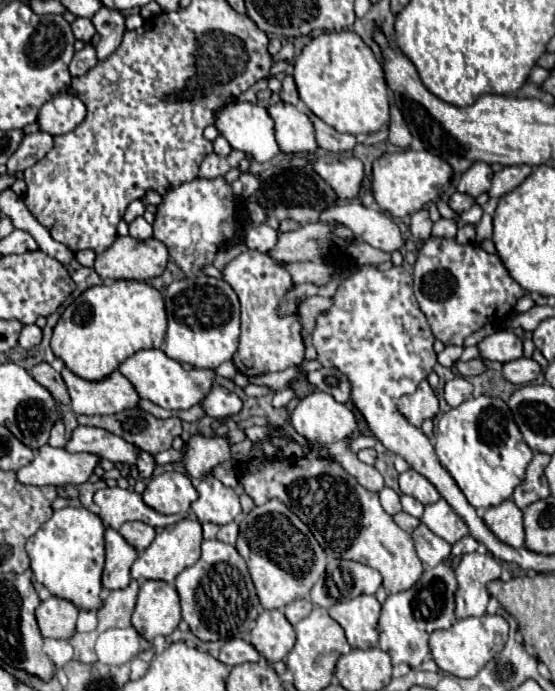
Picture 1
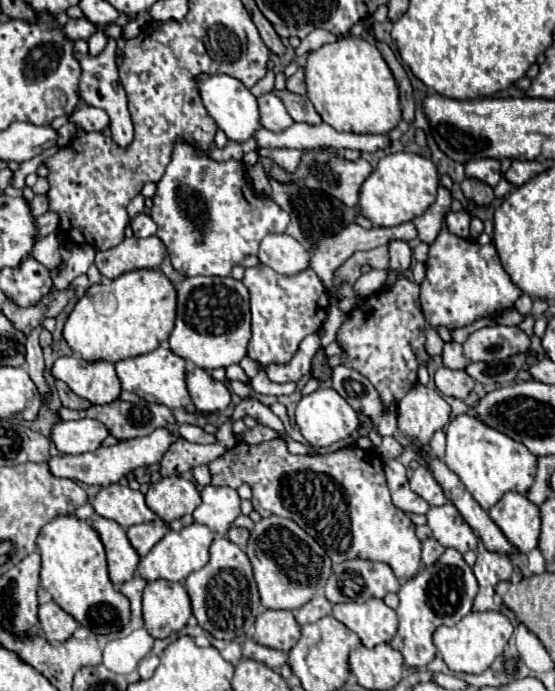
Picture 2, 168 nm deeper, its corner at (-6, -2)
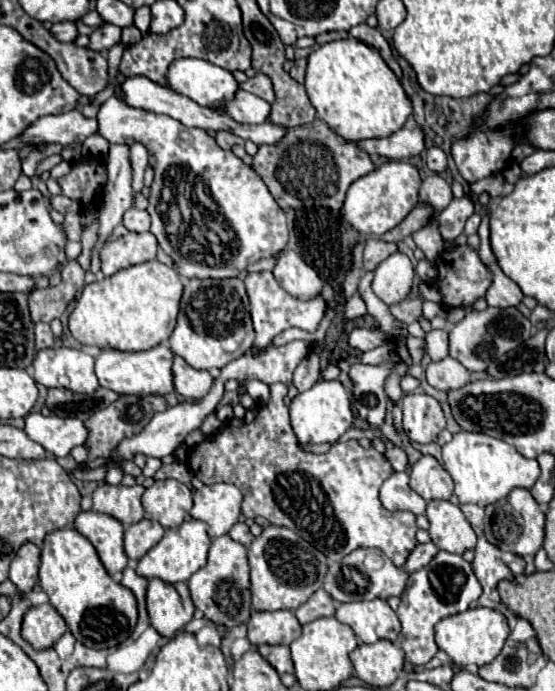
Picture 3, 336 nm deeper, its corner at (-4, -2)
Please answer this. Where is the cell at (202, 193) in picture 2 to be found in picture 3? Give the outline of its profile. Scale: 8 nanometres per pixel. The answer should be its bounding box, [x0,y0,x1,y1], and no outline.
[96,97,286,279]

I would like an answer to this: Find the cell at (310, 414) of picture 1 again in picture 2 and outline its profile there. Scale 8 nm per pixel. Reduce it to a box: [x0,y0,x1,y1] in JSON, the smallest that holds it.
[296,387,360,447]

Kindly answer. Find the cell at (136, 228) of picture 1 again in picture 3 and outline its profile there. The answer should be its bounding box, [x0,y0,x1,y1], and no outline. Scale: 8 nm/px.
[124,209,150,233]

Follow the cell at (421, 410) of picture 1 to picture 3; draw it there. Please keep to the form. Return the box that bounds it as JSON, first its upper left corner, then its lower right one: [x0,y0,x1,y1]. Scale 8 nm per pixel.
[402,393,446,443]

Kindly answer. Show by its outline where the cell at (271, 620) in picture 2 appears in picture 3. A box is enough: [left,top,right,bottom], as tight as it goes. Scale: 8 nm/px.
[248,611,302,647]

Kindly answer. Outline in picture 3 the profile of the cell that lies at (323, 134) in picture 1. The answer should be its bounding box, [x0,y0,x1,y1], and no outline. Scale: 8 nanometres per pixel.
[240,73,274,103]

